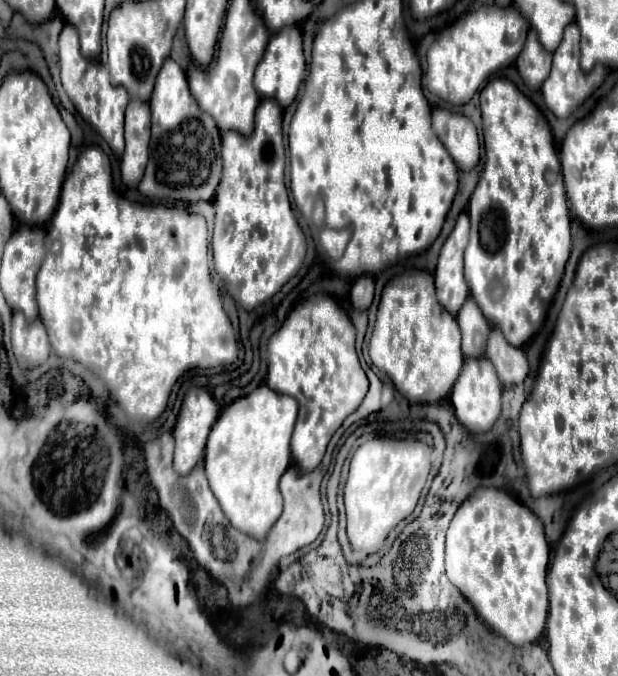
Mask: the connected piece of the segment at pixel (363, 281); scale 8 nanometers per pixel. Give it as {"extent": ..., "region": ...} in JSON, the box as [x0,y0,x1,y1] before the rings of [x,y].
{"extent":[351,277,373,311],"region":[[[359,277],[351,287],[351,303],[357,311],[367,311],[373,303],[373,279]]]}

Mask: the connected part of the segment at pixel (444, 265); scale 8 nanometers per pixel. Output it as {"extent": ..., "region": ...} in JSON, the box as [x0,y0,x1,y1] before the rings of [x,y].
{"extent":[435,213,469,315],"region":[[[461,213],[457,219],[455,229],[447,237],[437,271],[435,271],[435,289],[437,299],[445,311],[451,315],[457,315],[465,299],[469,297],[469,287],[463,277],[463,251],[469,241],[469,217],[467,213]]]}

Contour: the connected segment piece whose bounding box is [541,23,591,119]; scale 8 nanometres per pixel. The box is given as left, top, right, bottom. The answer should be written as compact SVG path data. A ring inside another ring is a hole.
M571 23L565 29L563 41L557 47L557 51L553 53L553 69L549 73L549 77L543 83L543 101L547 105L547 109L557 117L557 119L567 119L579 105L583 105L583 101L591 95L591 85L585 77L585 73L579 67L579 33L577 33L577 25Z

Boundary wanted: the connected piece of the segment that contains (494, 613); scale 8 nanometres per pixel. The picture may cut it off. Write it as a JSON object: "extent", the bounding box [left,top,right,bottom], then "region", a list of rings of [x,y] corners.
{"extent":[445,487,549,647],"region":[[[479,487],[455,513],[447,529],[447,557],[445,569],[449,581],[463,593],[463,597],[475,607],[477,615],[493,629],[497,635],[507,639],[515,647],[537,641],[545,629],[547,619],[547,565],[549,565],[549,545],[545,541],[543,523],[537,515],[515,501],[501,489]]]}

